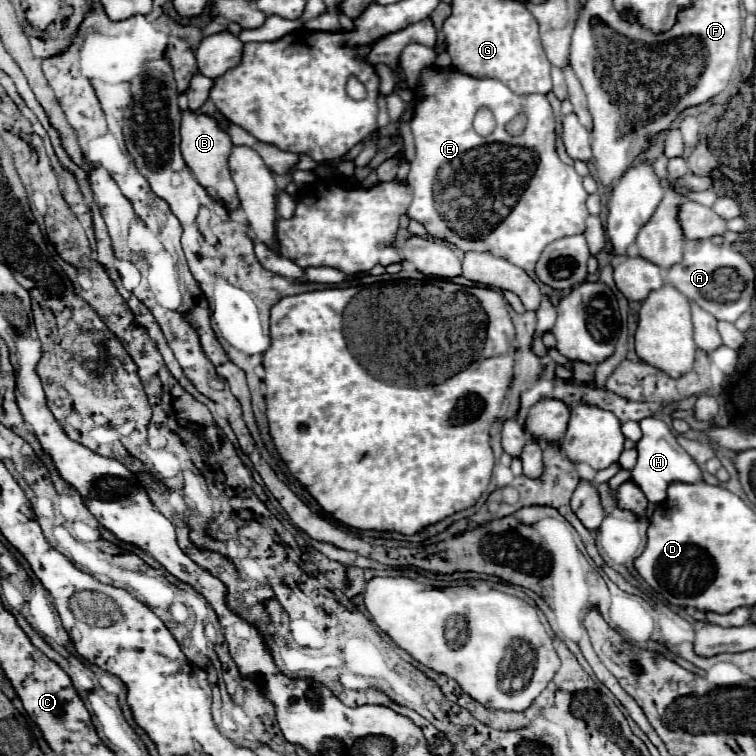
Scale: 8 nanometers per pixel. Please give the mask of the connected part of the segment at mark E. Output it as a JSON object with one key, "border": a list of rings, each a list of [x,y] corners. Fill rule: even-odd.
{"border":[[[426,67],[420,73],[420,83],[416,87],[416,105],[414,105],[414,115],[412,115],[410,127],[412,127],[412,135],[414,135],[416,157],[410,163],[410,175],[408,175],[408,183],[412,187],[412,195],[414,195],[412,203],[408,207],[408,217],[420,221],[428,229],[428,233],[432,237],[448,239],[448,241],[456,243],[462,251],[488,251],[488,253],[494,253],[498,257],[506,257],[510,263],[514,263],[514,265],[526,269],[530,275],[534,275],[534,267],[536,267],[536,263],[538,263],[538,259],[540,259],[540,255],[542,255],[542,251],[544,251],[544,247],[548,243],[556,241],[558,237],[584,233],[584,229],[586,229],[586,217],[588,217],[588,209],[586,209],[588,193],[582,187],[582,177],[576,173],[576,169],[572,165],[562,163],[560,157],[558,157],[558,153],[556,153],[556,121],[554,121],[554,113],[552,113],[552,107],[550,107],[550,101],[546,99],[546,95],[540,95],[540,93],[534,93],[534,95],[516,95],[514,91],[510,91],[498,79],[490,79],[490,77],[478,79],[478,77],[466,75],[466,73],[460,73],[458,69]],[[480,107],[488,107],[494,113],[494,117],[496,117],[496,129],[488,137],[480,137],[474,131],[474,127],[472,127],[472,119],[474,119],[474,115],[476,115],[476,111]],[[520,113],[526,115],[528,123],[526,123],[526,129],[524,129],[522,135],[512,137],[512,135],[506,133],[506,123],[512,121]]]}

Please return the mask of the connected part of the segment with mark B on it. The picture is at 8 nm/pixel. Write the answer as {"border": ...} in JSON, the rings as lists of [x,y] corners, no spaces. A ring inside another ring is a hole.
{"border":[[[186,109],[182,115],[180,135],[182,135],[182,145],[180,145],[182,157],[184,157],[186,165],[194,171],[200,185],[214,187],[218,191],[218,197],[226,203],[226,207],[236,209],[240,203],[236,197],[236,185],[228,171],[228,155],[232,149],[232,141],[230,141],[230,135],[220,127],[218,119],[206,115],[206,113],[194,113],[194,111]]]}

